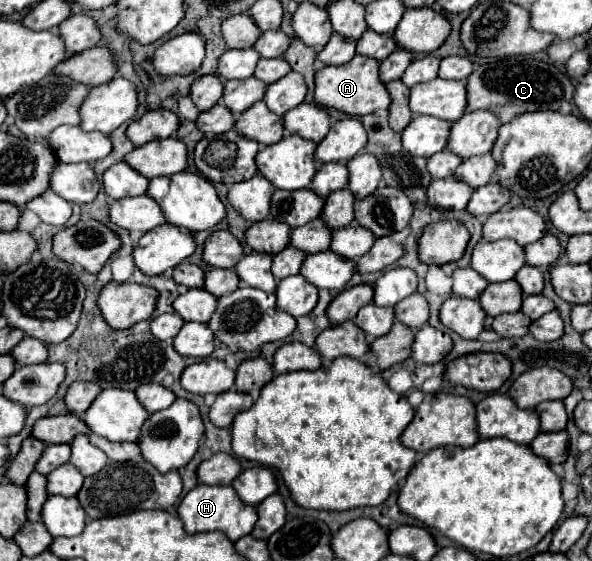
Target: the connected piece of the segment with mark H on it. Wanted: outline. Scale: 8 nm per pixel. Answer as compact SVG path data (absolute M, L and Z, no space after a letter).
M196 485L178 505L178 515L184 521L184 529L188 533L202 533L202 531L224 531L230 541L238 541L240 537L248 535L256 521L258 521L258 511L254 505L244 505L240 503L240 497L236 497L232 485Z

